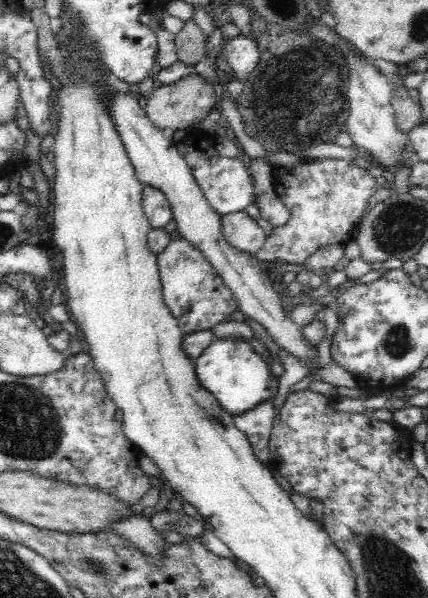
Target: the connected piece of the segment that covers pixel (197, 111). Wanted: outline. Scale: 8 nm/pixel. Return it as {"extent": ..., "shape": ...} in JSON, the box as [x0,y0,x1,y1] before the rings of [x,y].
{"extent":[143,74,215,134],"shape":[[[192,74],[192,76],[186,76],[178,82],[174,82],[174,84],[166,86],[157,84],[144,97],[143,107],[148,120],[151,120],[156,128],[162,129],[169,134],[175,130],[190,128],[194,122],[201,122],[202,118],[210,112],[215,102],[214,86],[208,86],[202,78]]]}

